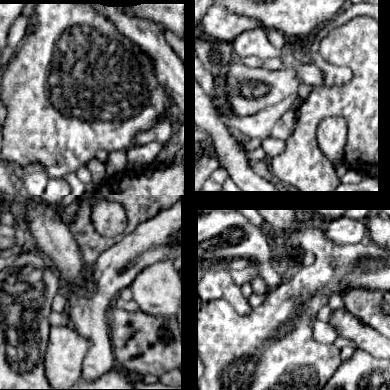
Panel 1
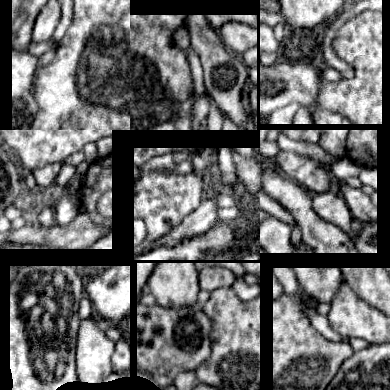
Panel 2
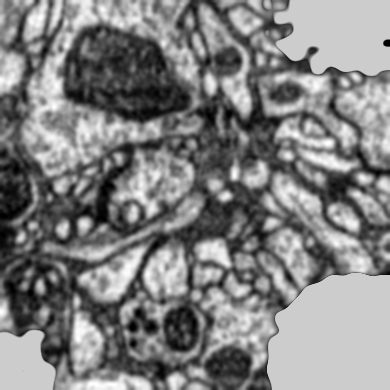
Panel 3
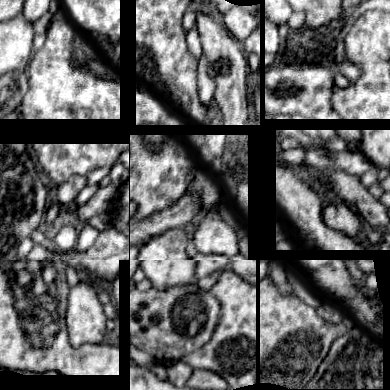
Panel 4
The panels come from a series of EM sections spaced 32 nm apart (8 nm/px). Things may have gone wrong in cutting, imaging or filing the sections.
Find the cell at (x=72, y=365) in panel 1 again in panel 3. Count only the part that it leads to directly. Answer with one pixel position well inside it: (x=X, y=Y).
(x=88, y=346)

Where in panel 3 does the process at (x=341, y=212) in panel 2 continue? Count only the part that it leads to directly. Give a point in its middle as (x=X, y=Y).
(x=342, y=214)

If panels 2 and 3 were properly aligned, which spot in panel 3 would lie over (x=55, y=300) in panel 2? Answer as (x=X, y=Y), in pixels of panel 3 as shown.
(x=46, y=294)

